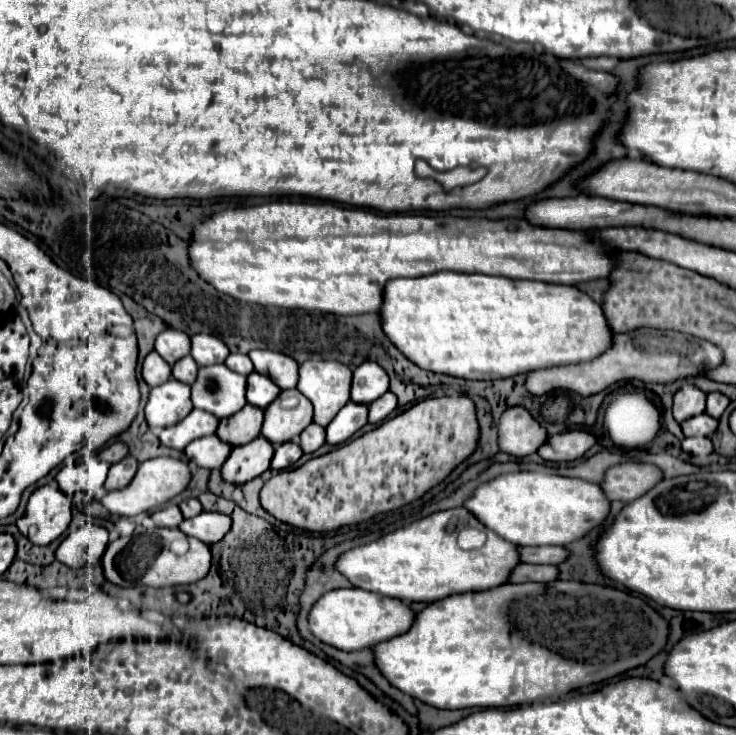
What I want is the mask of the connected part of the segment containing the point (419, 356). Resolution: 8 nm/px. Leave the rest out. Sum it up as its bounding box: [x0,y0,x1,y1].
[380,272,612,380]

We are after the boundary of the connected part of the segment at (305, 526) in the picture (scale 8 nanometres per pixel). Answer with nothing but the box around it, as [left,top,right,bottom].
[260,396,480,532]

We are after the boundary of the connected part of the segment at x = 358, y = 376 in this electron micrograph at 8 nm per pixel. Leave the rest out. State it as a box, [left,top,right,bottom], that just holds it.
[352,362,388,404]

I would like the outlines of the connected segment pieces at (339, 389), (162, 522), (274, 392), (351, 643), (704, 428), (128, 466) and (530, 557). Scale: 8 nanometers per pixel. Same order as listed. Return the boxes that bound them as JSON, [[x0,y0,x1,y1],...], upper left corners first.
[[298,360,352,426],[152,504,182,528],[246,372,280,408],[310,588,416,650],[682,414,718,436],[104,456,138,492],[518,546,570,564]]

